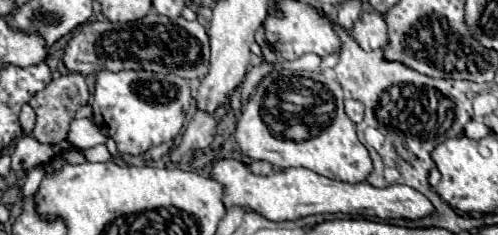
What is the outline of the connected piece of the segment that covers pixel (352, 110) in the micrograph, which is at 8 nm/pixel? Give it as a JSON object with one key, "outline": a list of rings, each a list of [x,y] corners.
{"outline":[[[349,98],[349,100],[345,100],[345,110],[347,110],[347,116],[349,116],[355,124],[363,122],[363,112],[365,112],[365,106],[363,106],[361,102],[357,102],[357,100]]]}

